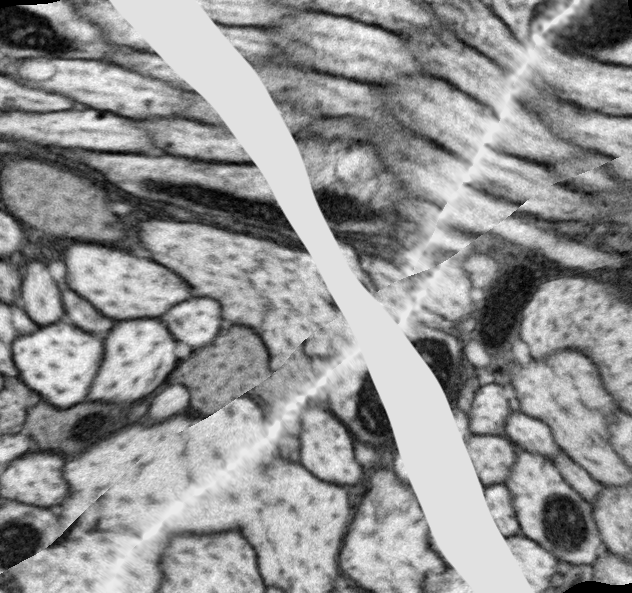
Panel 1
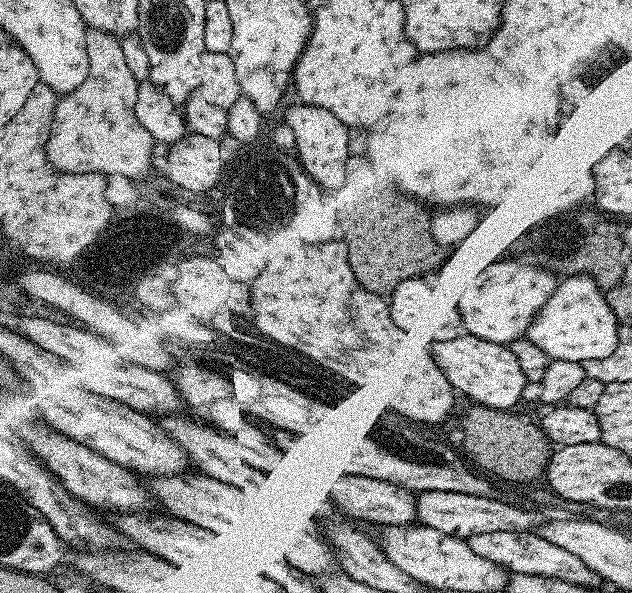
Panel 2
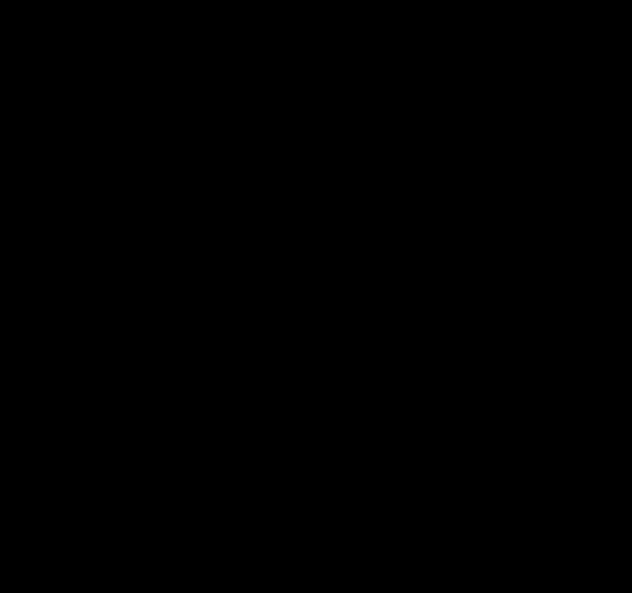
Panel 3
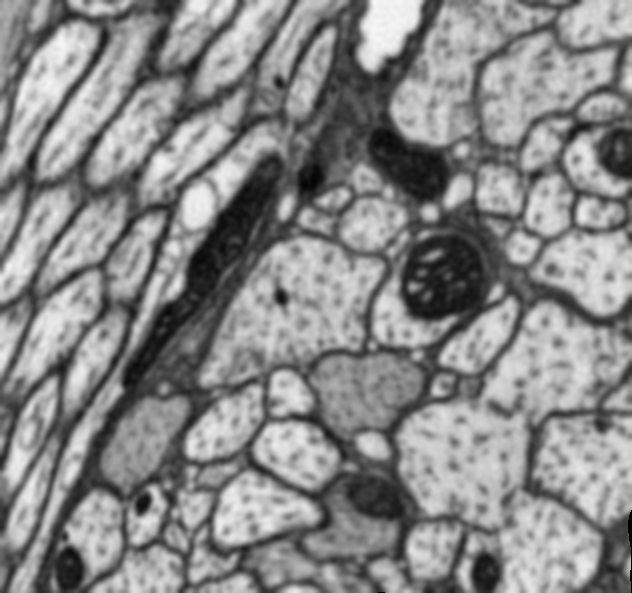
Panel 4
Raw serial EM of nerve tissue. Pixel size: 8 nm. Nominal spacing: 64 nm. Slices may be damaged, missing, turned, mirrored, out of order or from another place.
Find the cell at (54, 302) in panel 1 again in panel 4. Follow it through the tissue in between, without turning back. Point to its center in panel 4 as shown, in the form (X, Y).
(195, 508)

